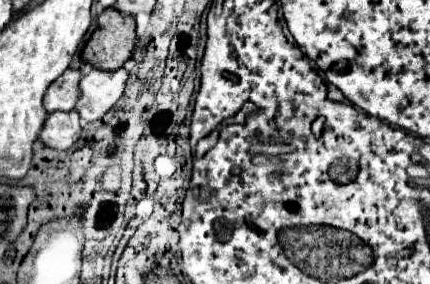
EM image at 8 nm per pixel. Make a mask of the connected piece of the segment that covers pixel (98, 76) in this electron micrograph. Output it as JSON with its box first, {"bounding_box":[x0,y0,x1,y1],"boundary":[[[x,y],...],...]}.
{"bounding_box":[75,69,129,121],"boundary":[[[91,69],[79,83],[79,99],[75,111],[85,121],[101,119],[123,95],[129,73],[125,69],[99,71]]]}

